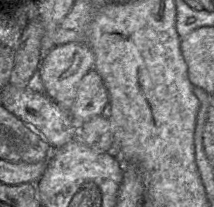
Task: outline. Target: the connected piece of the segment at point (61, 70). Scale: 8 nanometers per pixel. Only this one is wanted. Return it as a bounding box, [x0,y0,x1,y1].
[38,42,94,111]

